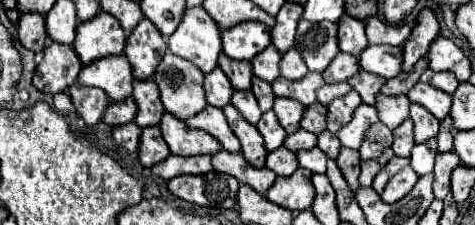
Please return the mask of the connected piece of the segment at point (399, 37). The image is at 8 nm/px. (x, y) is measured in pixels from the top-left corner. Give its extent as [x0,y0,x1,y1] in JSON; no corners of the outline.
[363,17,411,47]

